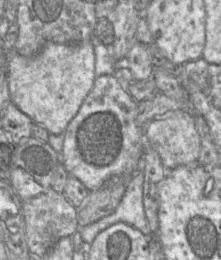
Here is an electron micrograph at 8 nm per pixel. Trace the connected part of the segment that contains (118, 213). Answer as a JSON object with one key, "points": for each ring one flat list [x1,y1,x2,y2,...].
{"points":[[138,169,130,177,115,211,94,223,79,228,78,232,85,244,91,244,101,231,118,222,135,227,149,238,151,230,144,211,143,183,144,172]]}

